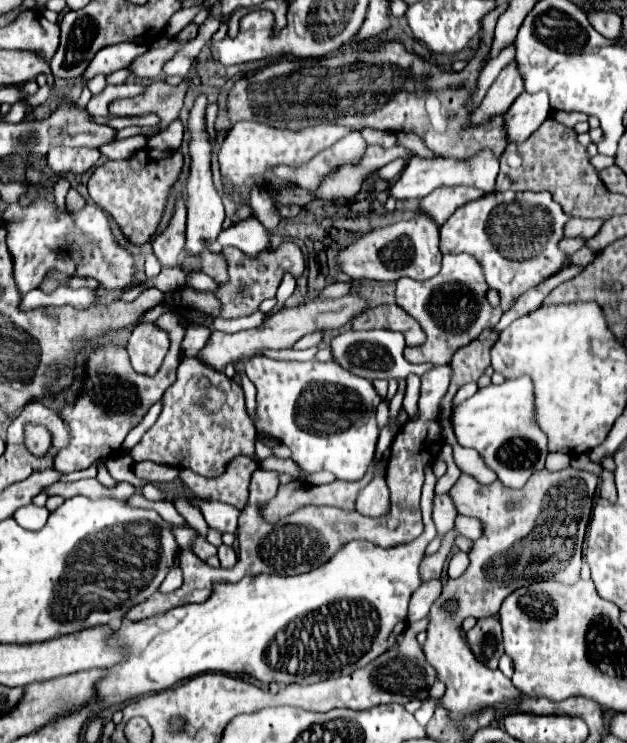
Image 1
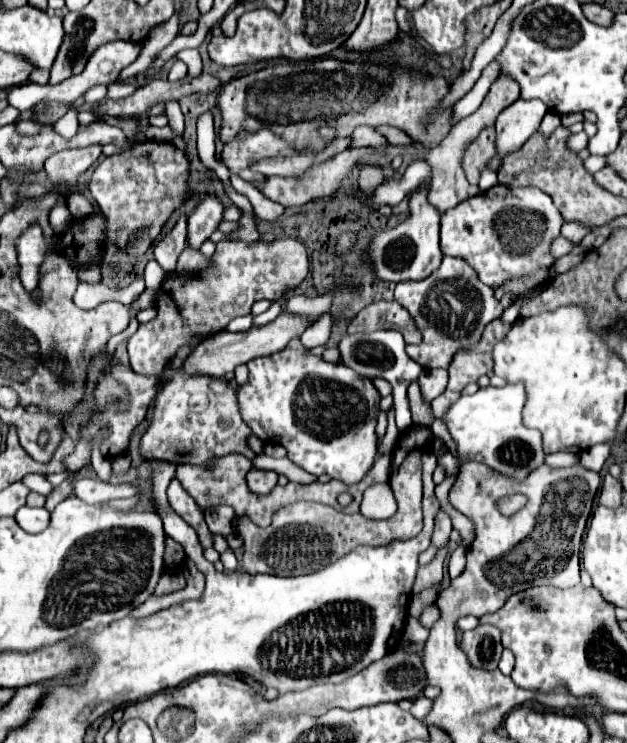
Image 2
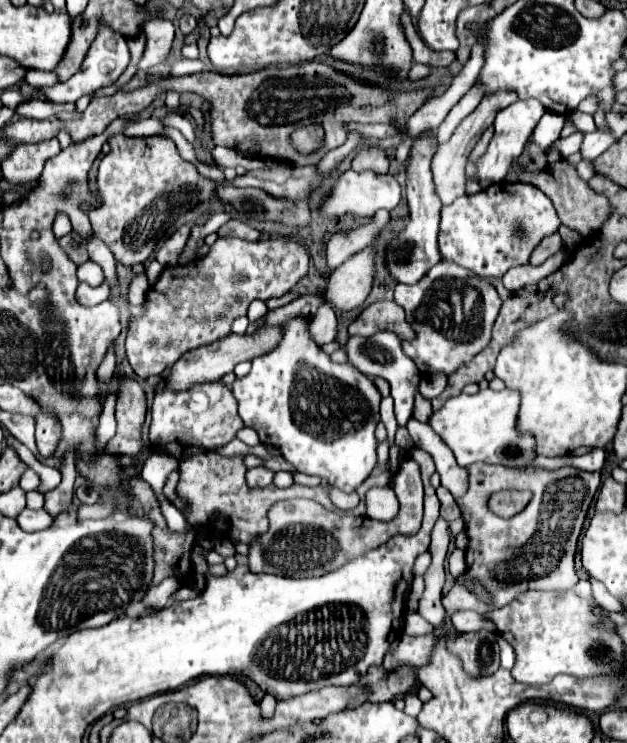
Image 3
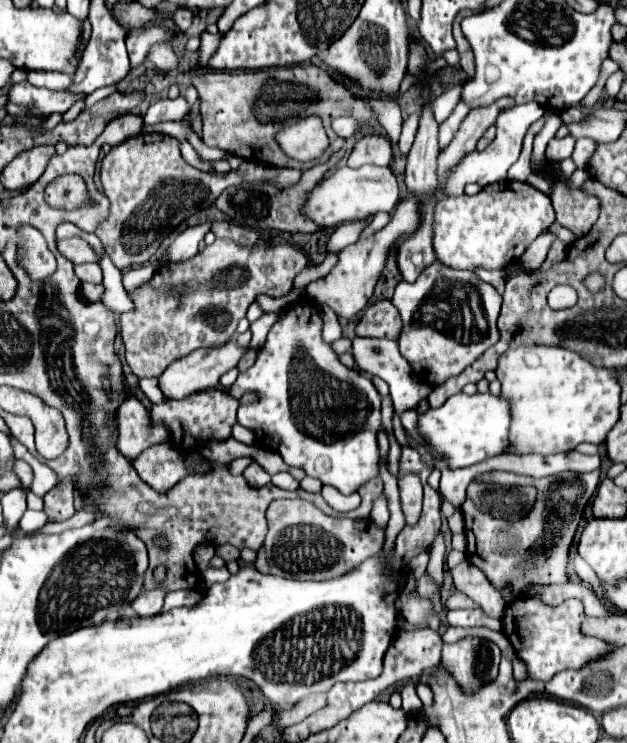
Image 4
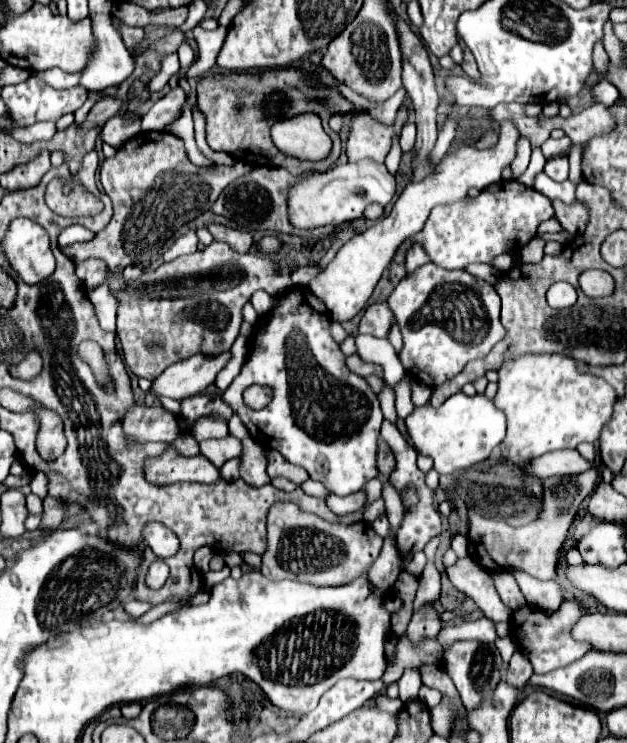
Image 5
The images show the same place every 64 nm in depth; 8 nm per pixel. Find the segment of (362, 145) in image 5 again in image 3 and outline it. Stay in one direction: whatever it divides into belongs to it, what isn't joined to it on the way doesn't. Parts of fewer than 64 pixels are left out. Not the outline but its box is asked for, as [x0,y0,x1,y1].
[352,148,388,174]

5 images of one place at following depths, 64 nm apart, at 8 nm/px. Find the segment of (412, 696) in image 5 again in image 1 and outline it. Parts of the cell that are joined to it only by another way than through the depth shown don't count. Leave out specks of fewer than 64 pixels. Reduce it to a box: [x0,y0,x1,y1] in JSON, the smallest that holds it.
[414,698,436,726]

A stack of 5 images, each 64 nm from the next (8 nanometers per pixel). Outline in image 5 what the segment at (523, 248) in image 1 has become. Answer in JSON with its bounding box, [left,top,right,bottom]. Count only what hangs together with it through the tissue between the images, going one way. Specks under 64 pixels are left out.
[414,180,554,268]

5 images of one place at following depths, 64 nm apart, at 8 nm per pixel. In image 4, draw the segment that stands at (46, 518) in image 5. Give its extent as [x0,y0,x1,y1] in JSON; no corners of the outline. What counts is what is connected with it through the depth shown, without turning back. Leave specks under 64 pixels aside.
[44,478,74,522]

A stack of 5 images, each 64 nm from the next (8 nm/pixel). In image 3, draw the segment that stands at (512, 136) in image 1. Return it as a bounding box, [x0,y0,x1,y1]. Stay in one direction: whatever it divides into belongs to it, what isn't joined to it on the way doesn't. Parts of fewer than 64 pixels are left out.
[476,100,546,180]

